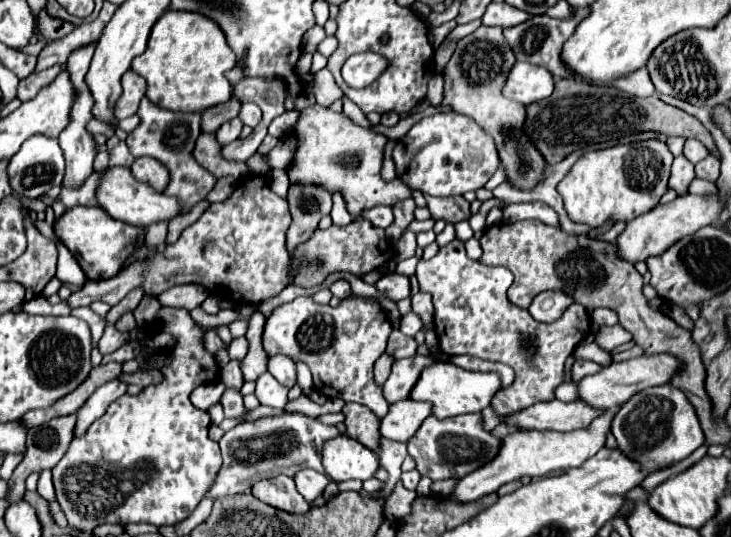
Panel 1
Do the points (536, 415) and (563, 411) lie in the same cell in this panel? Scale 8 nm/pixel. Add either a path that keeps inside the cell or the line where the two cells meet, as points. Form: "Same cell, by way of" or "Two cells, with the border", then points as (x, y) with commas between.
Same cell, by way of (548, 411)

